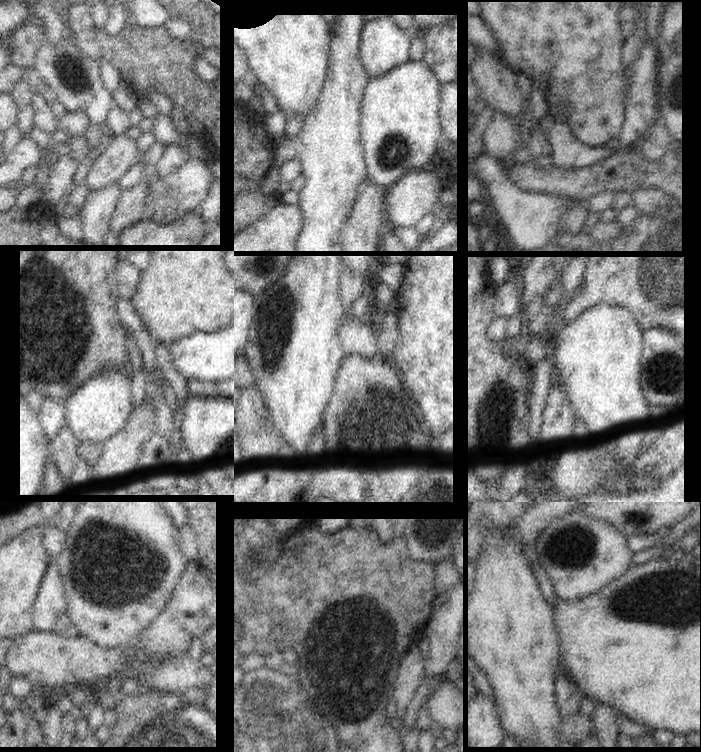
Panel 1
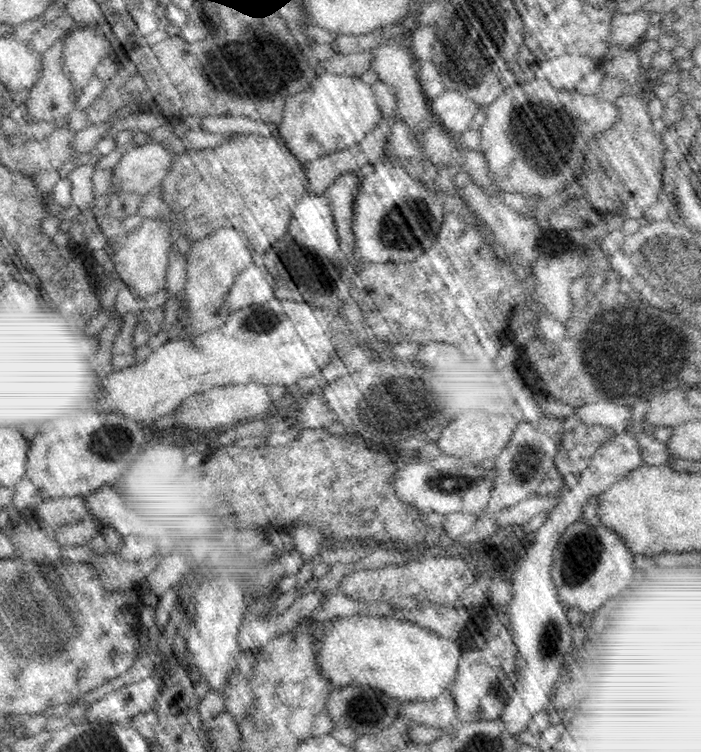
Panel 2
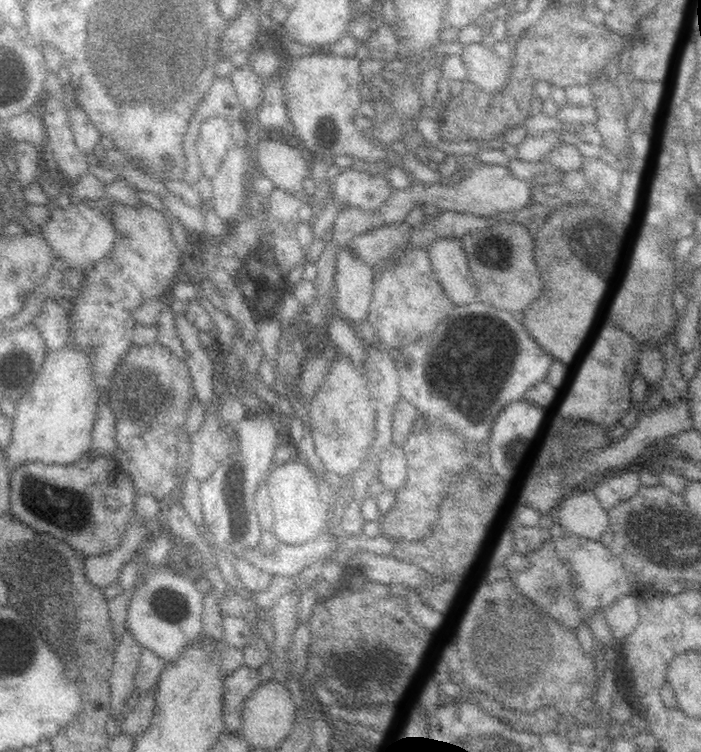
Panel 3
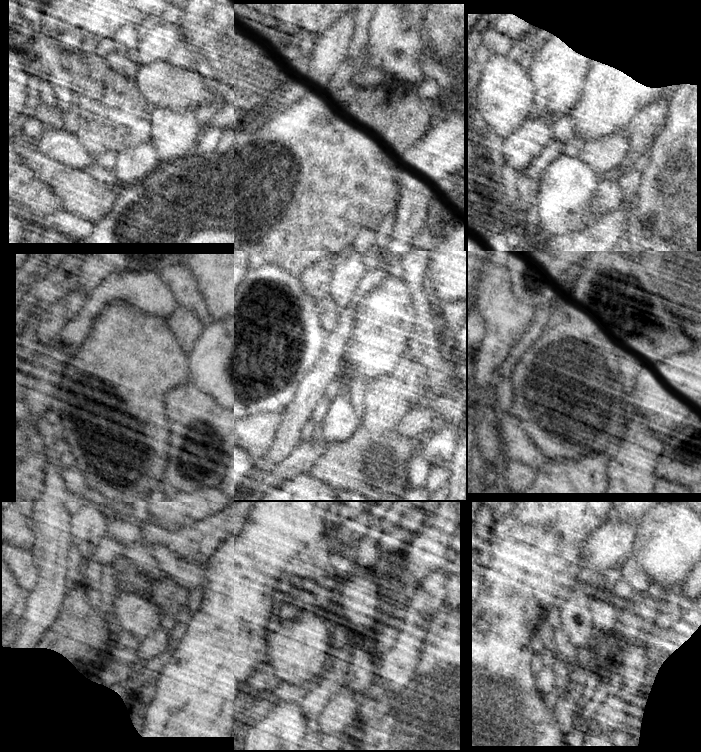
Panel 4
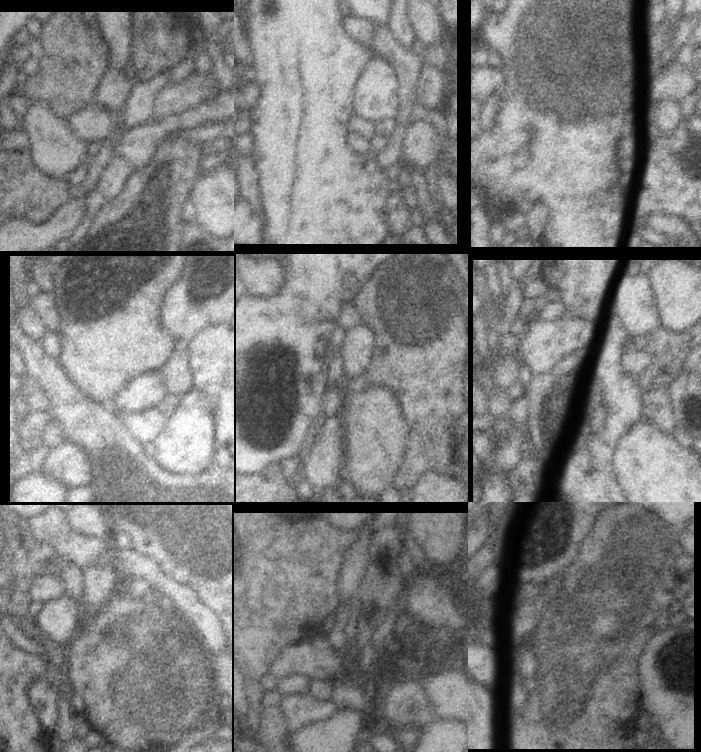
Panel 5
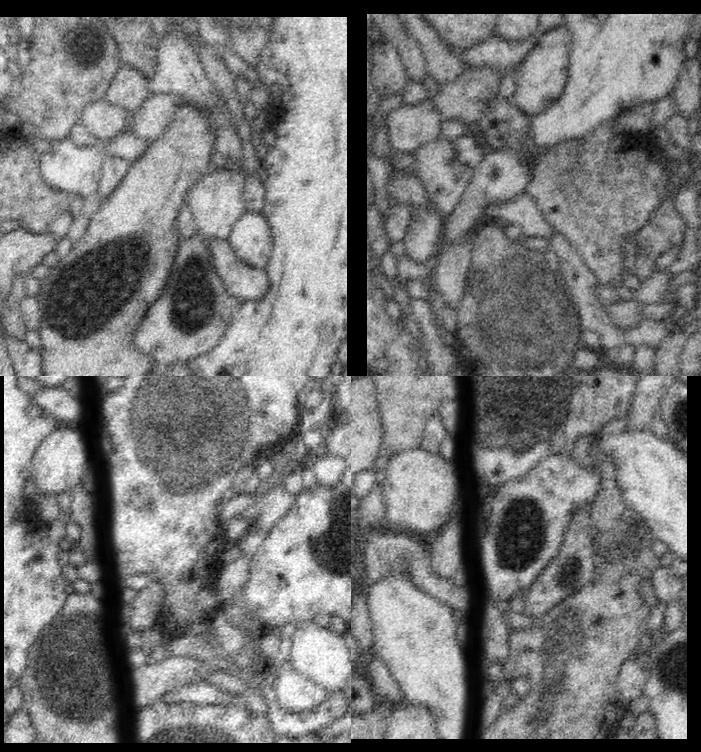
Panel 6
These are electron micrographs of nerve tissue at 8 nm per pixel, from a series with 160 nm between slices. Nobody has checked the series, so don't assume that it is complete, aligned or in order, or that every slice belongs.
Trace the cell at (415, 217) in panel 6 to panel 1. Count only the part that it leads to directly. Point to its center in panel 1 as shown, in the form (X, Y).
(49, 605)

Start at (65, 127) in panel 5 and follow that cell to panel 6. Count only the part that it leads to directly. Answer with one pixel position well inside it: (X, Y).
(73, 169)

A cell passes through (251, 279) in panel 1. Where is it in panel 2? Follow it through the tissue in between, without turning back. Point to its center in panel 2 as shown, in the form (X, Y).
(215, 261)

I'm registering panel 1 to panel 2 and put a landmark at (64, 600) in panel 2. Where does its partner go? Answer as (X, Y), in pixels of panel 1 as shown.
(523, 78)

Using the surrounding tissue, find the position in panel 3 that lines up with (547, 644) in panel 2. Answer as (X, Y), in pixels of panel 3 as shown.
(68, 544)

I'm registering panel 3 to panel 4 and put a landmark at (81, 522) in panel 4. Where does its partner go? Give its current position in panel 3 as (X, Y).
(587, 151)

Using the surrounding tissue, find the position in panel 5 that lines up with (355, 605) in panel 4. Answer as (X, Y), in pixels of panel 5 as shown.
(423, 145)

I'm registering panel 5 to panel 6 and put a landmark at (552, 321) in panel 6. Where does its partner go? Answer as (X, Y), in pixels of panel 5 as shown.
(181, 689)

